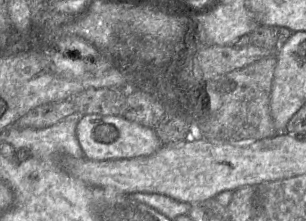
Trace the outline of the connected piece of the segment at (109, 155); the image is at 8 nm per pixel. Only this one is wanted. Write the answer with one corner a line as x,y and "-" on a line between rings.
84,115
77,124
76,137
84,157
94,161
148,156
163,146
153,128
139,125
122,116

